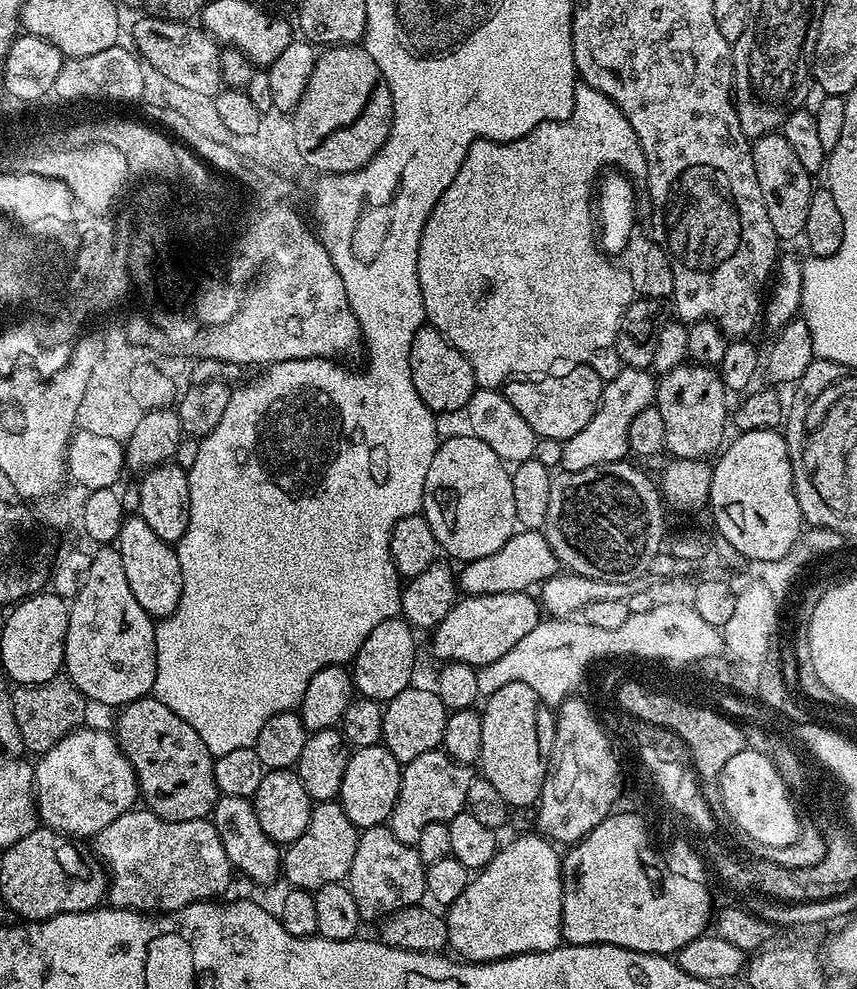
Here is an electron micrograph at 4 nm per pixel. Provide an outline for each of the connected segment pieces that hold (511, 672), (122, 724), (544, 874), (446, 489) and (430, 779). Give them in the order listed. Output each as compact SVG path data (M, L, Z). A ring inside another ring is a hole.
M544 618L514 650L506 650L502 658L483 665L478 671L478 690L487 698L494 690L510 686L510 682L526 682L545 705L558 706L573 695L576 683L584 676L592 660L594 629L583 618Z
M152 694L123 705L118 715L120 717L116 720L114 735L134 770L143 807L166 822L190 822L211 817L212 808L218 799L214 778L216 761L214 753L206 750L206 742L198 738L198 730L194 730L194 726L187 722L182 722L182 718L178 718L178 714L170 710L170 706L166 706Z
M543 835L520 836L517 840L512 840L508 845L501 847L494 854L494 858L489 864L479 869L469 879L466 890L462 890L462 895L454 898L452 904L447 905L446 919L448 921L448 948L457 957L463 958L468 962L487 962L489 960L505 960L507 956L520 956L523 952L549 952L561 947L562 937L560 935L560 923L562 922L562 898L564 897L564 878L562 875L562 856L558 851L557 845Z
M463 434L441 439L436 448L434 459L430 462L430 471L426 473L424 487L424 507L422 514L426 522L430 522L430 530L434 530L434 538L441 549L444 548L460 562L486 558L486 554L494 554L517 531L518 525L514 514L514 486L509 465L486 446L477 436Z
M427 752L414 762L403 765L400 773L400 789L398 802L390 817L390 827L398 842L406 842L415 846L418 834L422 834L422 826L430 826L430 822L447 824L459 812L465 811L466 794L470 791L470 782L474 779L473 769L466 764L459 764L443 752Z

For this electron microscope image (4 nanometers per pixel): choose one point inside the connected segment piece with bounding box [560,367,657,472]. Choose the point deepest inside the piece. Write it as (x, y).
(605, 439)

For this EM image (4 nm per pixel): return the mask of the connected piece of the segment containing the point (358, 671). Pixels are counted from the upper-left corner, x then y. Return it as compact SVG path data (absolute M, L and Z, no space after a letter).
M400 616L390 618L370 630L366 642L358 650L355 660L351 661L350 671L355 691L359 695L387 702L413 683L412 671L416 668L416 636L411 624Z

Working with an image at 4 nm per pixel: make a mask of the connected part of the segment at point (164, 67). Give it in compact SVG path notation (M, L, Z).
M147 14L139 18L132 28L133 45L144 61L185 89L210 97L220 94L223 82L217 41L201 27L184 20L164 19Z

